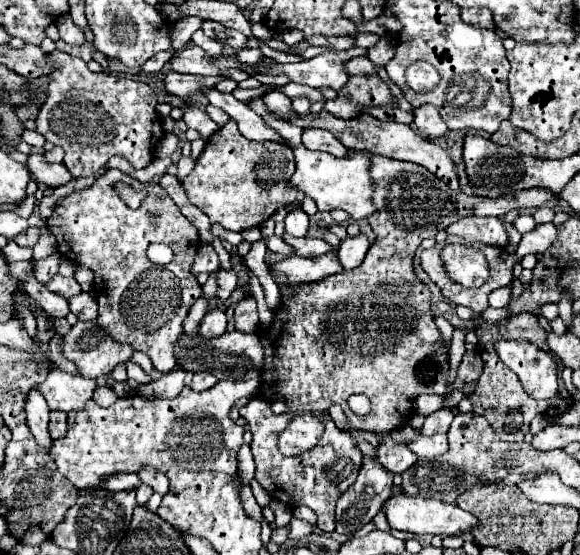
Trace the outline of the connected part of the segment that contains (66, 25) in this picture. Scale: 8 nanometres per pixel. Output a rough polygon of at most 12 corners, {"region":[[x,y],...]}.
{"region":[[70,16],[58,18],[60,38],[68,44],[84,42],[84,34],[74,26]]}

